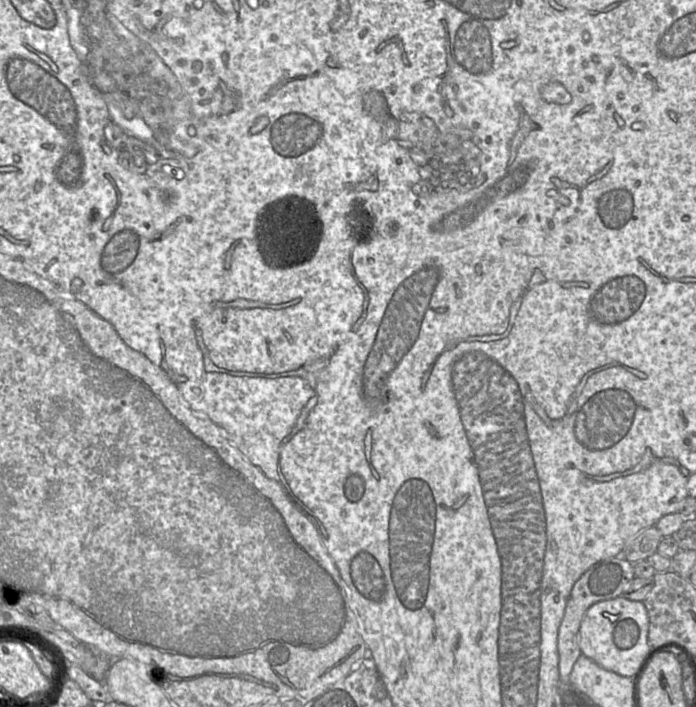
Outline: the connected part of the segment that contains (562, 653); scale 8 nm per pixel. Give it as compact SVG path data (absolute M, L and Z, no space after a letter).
M623 556L600 561L591 566L574 584L568 598L557 639L559 684L569 683L569 675L581 650L578 644L578 632L586 611L595 603L621 596L623 590L635 577L634 566Z

